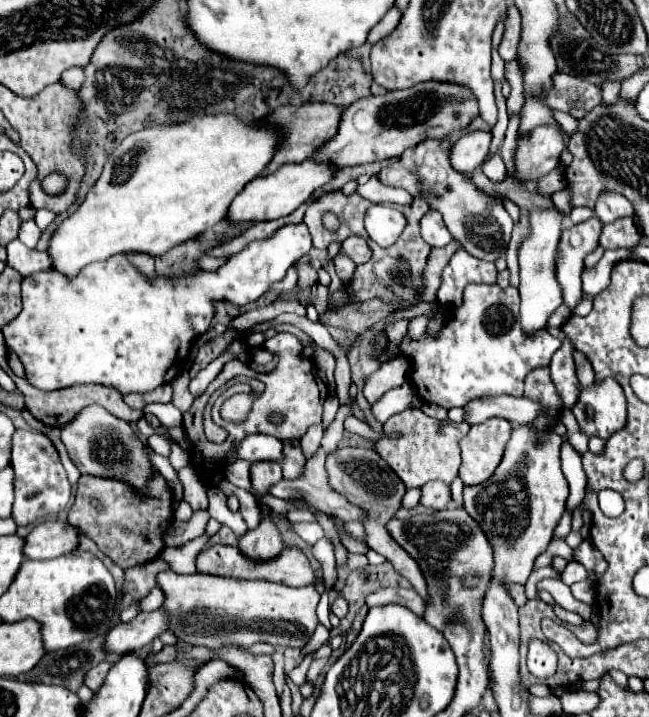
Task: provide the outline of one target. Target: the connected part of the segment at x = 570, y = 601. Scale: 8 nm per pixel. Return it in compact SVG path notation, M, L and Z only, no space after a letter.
M543 579L538 583L537 589L538 591L545 590L552 594L552 598L554 598L562 608L566 608L566 610L570 610L570 612L574 610L574 612L578 612L580 616L590 616L590 614L592 614L592 608L590 608L588 604L576 600L571 593L570 587L559 579Z

